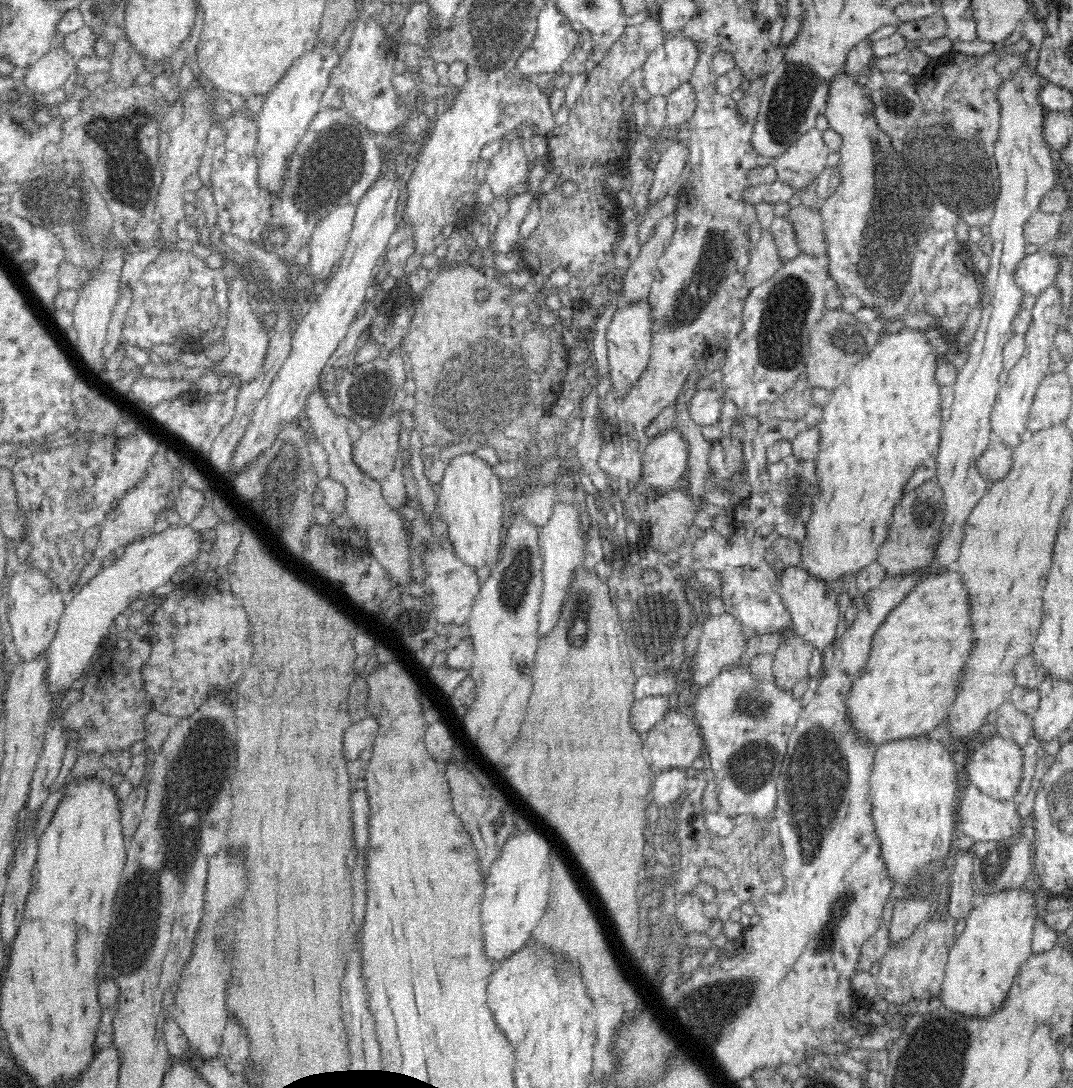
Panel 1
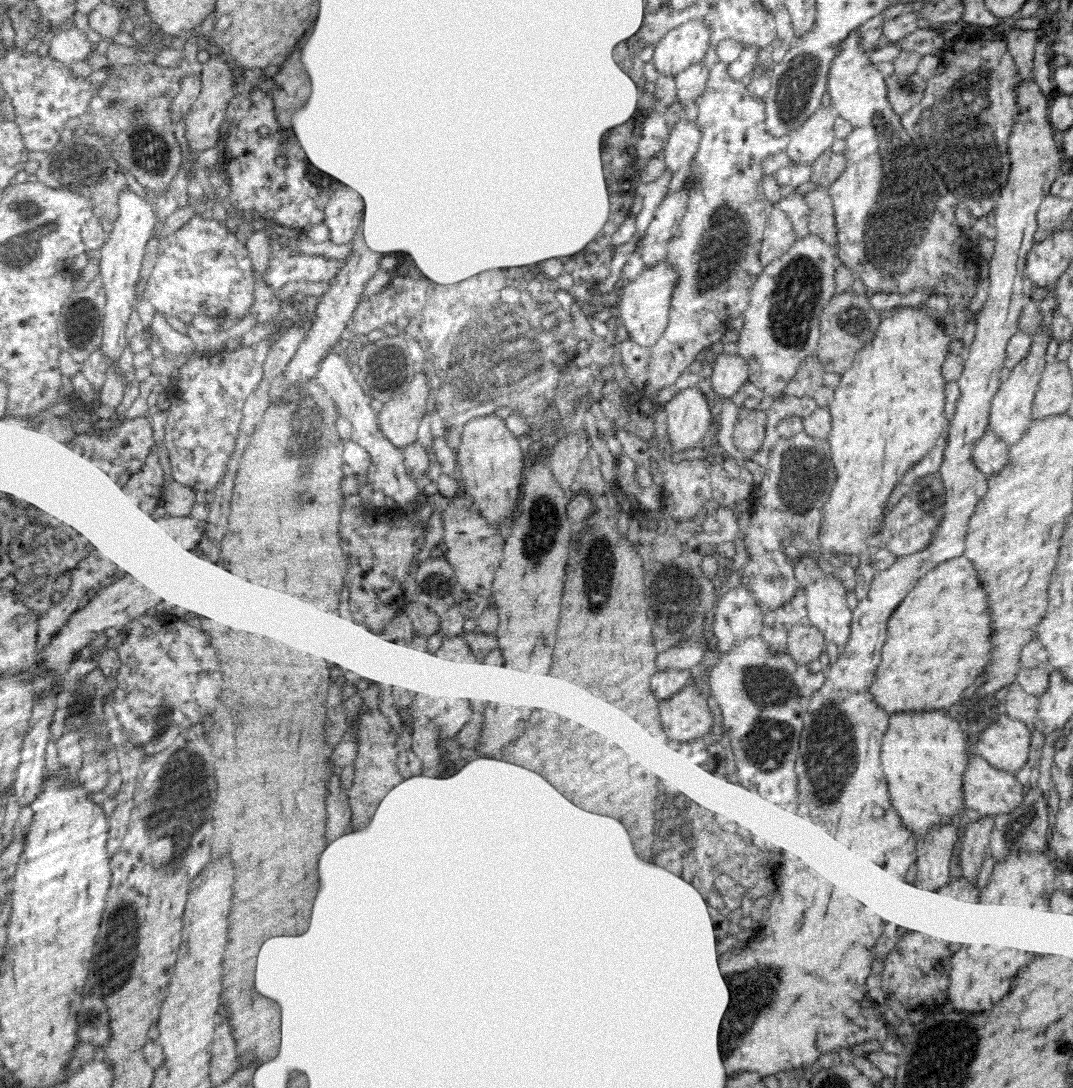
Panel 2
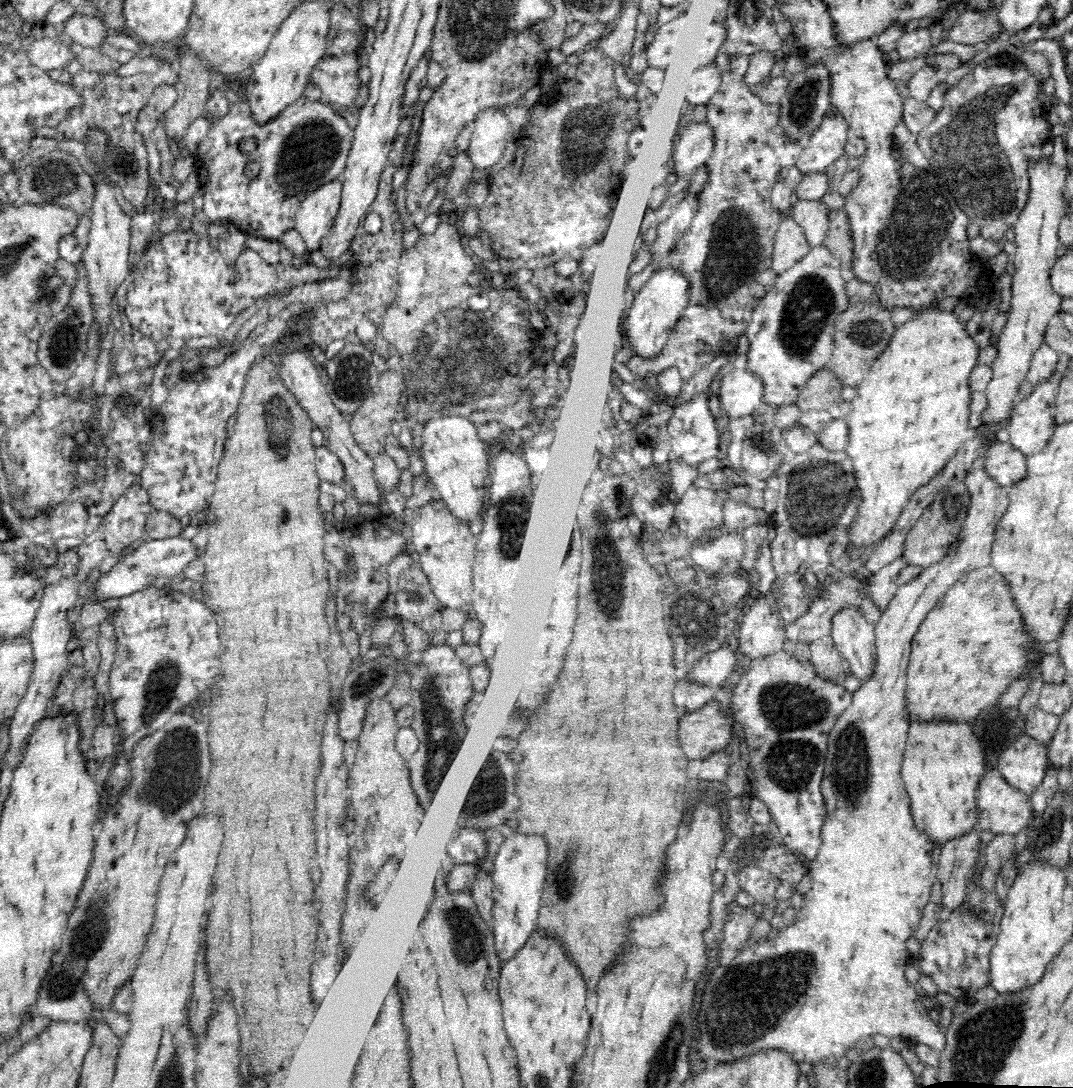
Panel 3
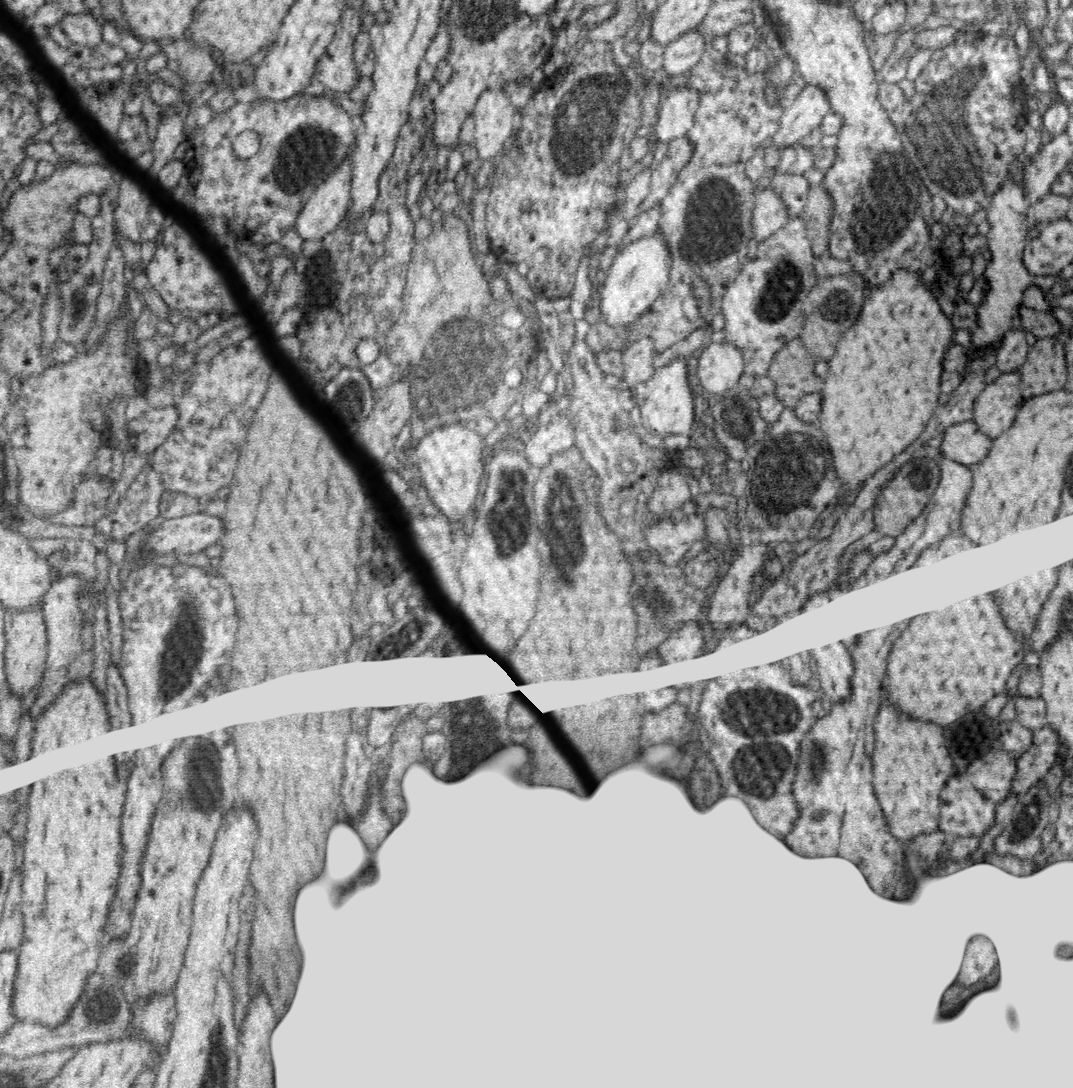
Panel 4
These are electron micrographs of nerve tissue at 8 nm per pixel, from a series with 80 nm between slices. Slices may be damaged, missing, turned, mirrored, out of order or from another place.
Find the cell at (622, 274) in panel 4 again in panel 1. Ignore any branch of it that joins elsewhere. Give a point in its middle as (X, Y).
(629, 335)

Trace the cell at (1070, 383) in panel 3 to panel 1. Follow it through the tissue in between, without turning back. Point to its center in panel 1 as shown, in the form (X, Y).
(1054, 402)

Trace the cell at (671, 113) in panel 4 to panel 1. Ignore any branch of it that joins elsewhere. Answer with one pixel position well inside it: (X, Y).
(667, 168)

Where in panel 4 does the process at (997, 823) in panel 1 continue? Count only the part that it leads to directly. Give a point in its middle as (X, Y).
(965, 813)

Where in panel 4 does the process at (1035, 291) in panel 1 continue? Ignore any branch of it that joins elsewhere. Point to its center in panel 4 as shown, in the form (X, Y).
(1059, 243)

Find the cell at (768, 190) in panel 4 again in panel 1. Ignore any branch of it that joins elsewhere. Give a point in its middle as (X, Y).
(765, 261)

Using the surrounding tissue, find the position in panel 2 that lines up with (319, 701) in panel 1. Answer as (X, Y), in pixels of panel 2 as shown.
(294, 734)

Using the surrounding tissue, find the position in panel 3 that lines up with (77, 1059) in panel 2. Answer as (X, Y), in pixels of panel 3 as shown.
(49, 1028)

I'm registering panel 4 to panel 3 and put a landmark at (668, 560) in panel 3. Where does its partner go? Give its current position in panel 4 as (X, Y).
(632, 547)

